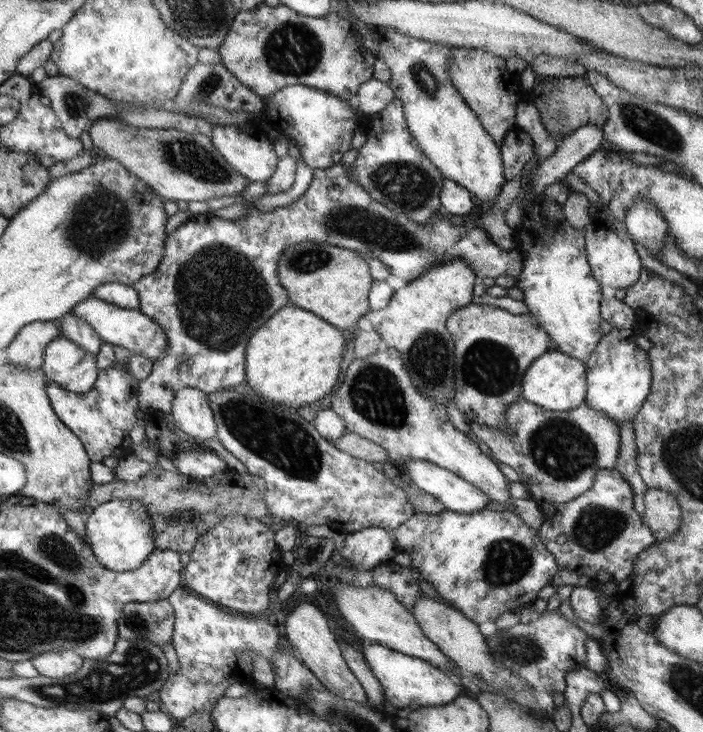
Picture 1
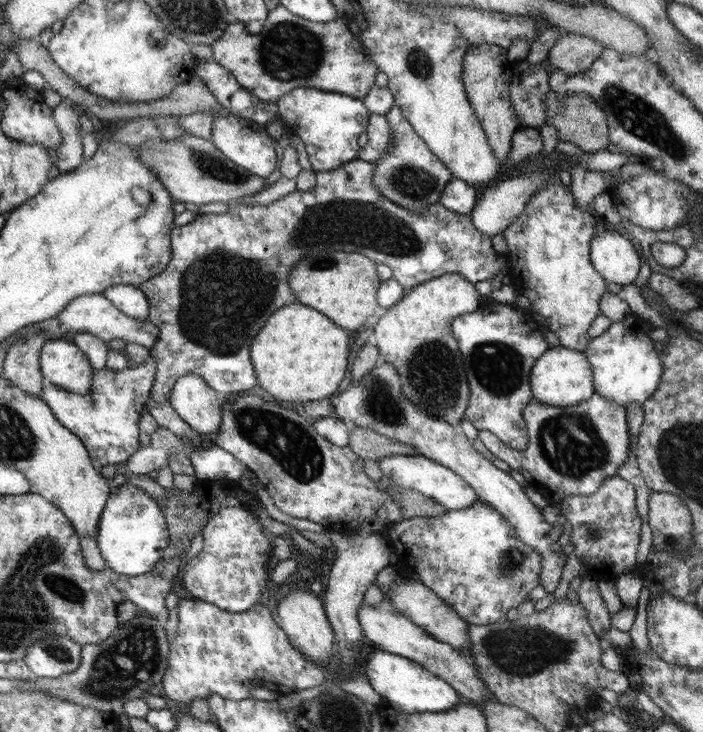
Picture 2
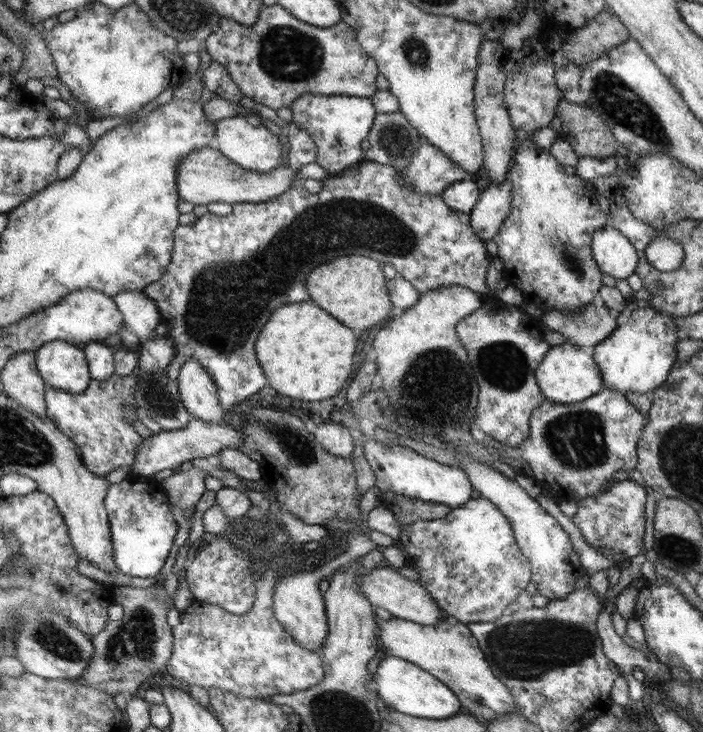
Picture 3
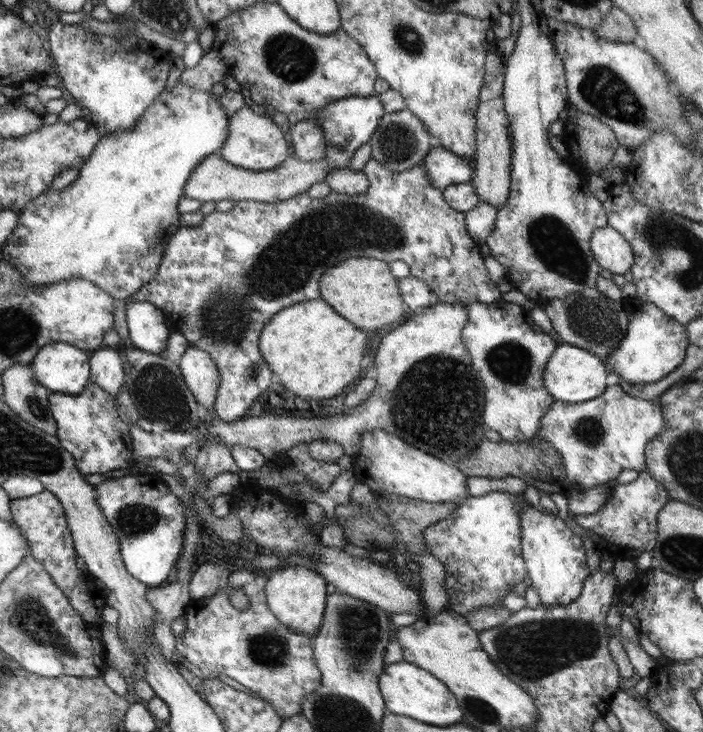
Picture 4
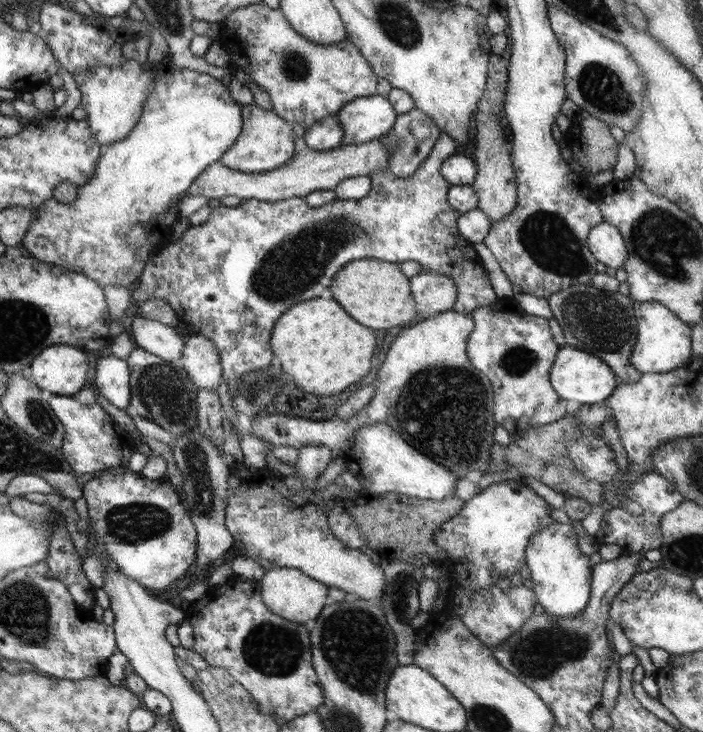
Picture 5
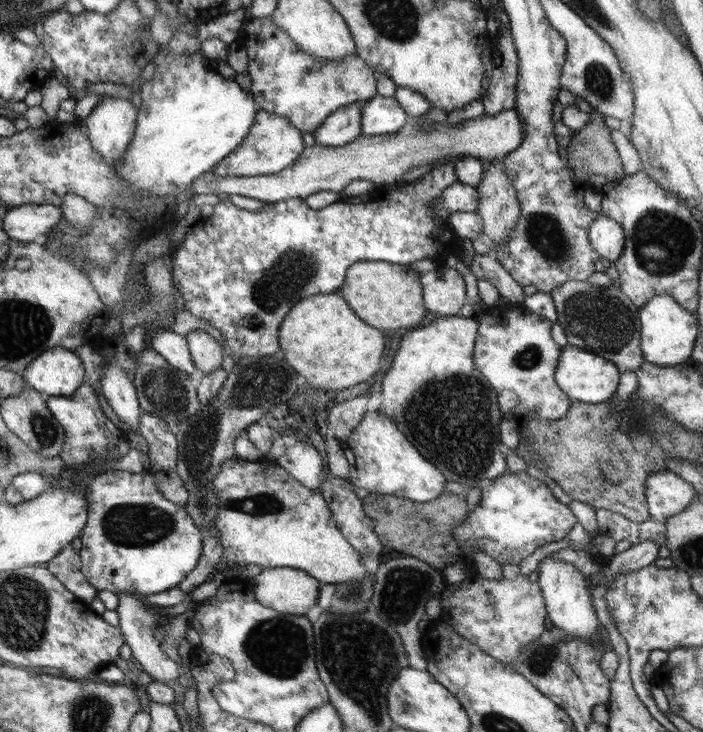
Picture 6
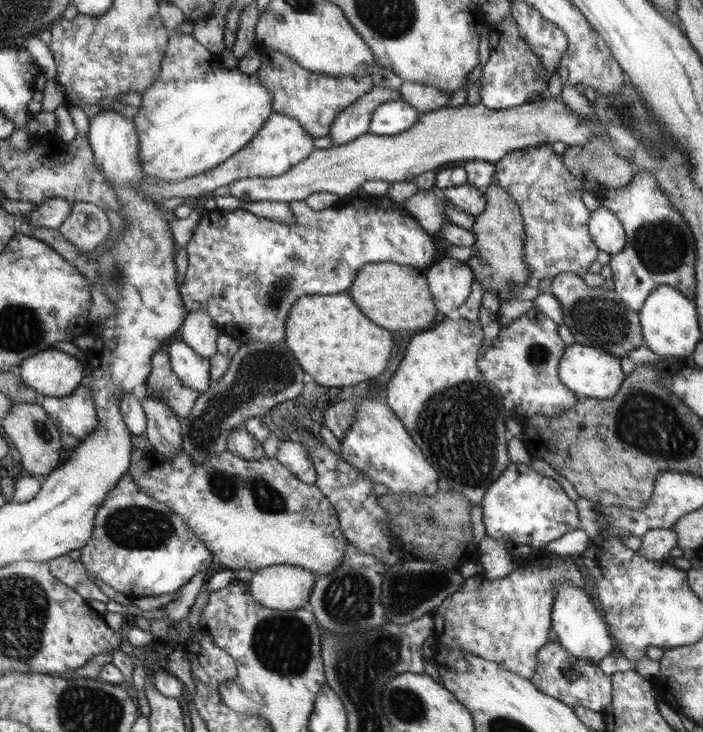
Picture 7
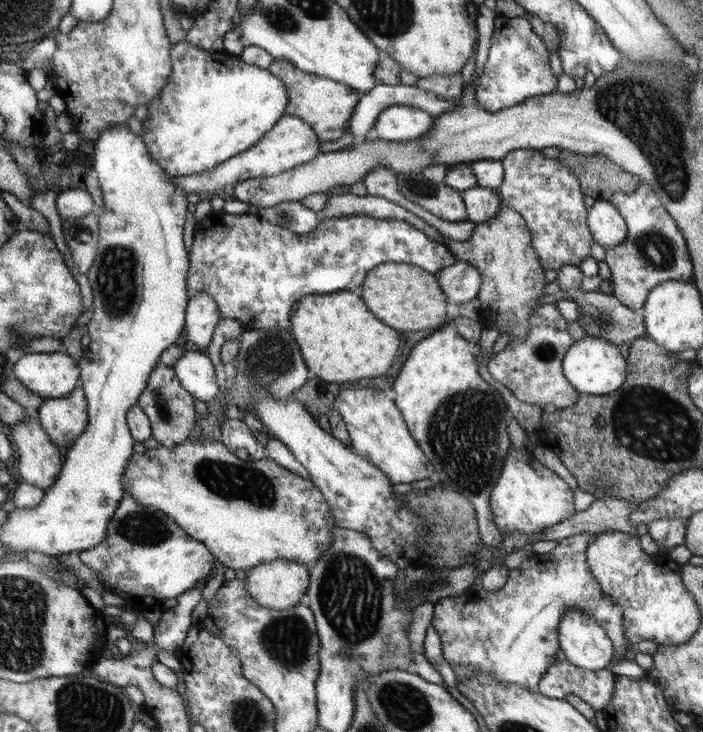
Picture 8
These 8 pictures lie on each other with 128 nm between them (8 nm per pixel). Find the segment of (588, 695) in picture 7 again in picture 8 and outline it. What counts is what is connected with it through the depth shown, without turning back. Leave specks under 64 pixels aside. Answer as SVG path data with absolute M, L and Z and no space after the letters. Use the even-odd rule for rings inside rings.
M561 654L556 656L538 687L538 692L544 696L560 700L566 695L582 697L595 712L602 711L611 703L615 690L616 680L610 669L592 672L580 668Z

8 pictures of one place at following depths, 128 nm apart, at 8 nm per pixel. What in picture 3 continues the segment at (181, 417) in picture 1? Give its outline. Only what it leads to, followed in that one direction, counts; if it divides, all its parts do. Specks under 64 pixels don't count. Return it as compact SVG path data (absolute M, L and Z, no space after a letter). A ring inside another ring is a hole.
M186 359L182 363L176 383L182 404L193 417L206 423L224 421L225 411L217 395L216 383L200 361Z

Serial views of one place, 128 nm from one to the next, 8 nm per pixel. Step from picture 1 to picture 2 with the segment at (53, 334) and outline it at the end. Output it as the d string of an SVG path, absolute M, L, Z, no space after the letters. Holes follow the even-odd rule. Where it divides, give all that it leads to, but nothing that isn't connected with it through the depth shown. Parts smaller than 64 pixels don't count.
M44 332L16 340L4 358L3 377L16 388L40 397L44 390L45 377L41 372L41 350L49 337Z

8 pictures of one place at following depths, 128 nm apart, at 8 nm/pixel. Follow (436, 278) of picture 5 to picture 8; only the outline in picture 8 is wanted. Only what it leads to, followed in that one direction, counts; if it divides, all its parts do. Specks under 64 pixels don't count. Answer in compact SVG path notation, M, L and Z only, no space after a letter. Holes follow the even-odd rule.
M456 259L449 267L434 273L451 303L461 305L478 296L481 290L481 271L473 264Z

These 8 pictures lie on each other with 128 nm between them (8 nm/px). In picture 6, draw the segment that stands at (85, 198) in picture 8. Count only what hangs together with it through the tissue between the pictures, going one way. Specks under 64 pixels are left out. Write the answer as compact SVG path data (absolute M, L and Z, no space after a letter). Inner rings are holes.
M53 204L10 207L5 213L5 232L12 241L44 244L49 233L61 222L63 215L59 205Z

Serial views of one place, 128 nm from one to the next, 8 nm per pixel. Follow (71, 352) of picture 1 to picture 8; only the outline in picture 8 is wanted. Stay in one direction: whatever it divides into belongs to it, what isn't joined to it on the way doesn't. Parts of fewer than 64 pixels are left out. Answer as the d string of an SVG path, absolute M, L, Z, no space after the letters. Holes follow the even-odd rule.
M66 352L23 353L8 371L44 399L64 398L78 384L78 366Z

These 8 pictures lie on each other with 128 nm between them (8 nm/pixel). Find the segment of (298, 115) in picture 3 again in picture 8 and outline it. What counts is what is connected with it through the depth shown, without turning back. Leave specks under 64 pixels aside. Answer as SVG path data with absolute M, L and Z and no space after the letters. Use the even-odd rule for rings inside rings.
M409 105L389 107L381 112L373 135L390 142L420 140L433 131L433 117L424 109Z

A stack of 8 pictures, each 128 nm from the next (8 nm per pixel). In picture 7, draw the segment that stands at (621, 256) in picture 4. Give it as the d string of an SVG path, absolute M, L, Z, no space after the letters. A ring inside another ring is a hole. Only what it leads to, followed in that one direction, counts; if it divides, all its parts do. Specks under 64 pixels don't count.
M602 204L593 211L589 230L598 248L609 255L617 255L626 246L627 237L620 219Z

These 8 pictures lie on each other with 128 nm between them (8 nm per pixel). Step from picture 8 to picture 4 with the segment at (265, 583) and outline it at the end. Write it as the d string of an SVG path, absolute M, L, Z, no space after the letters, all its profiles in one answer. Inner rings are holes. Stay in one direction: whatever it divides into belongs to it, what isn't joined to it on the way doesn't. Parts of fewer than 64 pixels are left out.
M304 566L285 567L270 574L265 584L265 596L269 609L276 614L282 624L289 625L293 632L313 638L320 631L324 622L324 604L327 604L325 578Z

